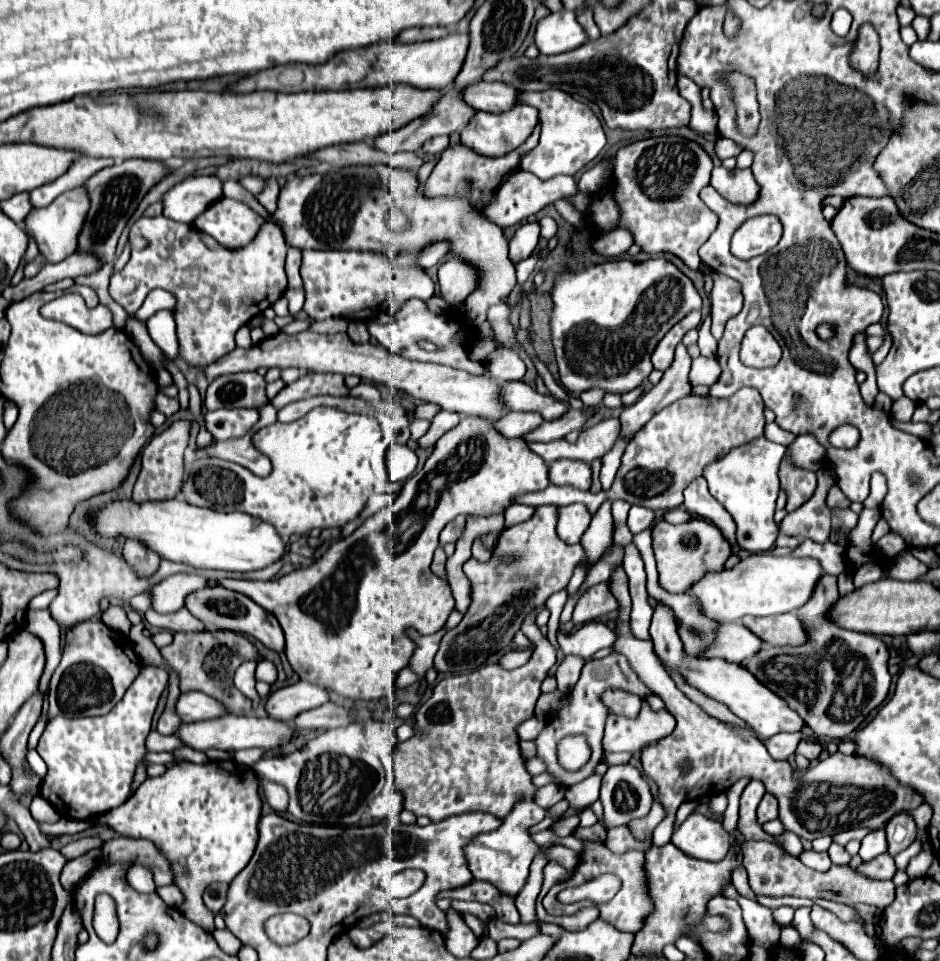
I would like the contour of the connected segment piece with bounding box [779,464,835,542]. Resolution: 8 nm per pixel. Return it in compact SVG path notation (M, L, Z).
M829 464L827 468L817 472L817 488L815 496L807 500L801 508L789 512L781 522L781 530L787 536L811 538L815 542L825 542L831 534L831 510L825 502L829 488L835 482L835 468Z

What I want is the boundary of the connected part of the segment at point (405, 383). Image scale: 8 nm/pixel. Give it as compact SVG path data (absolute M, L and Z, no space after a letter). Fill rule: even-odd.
M311 330L299 334L285 334L279 332L273 338L265 338L259 344L253 344L247 350L235 348L223 360L209 364L205 374L209 380L221 374L233 372L249 372L257 368L305 368L309 372L329 372L329 374L353 374L361 380L369 380L373 384L385 384L389 388L397 388L415 400L439 404L445 410L459 412L465 416L479 416L487 420L497 420L507 414L503 402L499 400L499 384L493 382L489 376L473 376L463 370L455 370L449 366L429 364L429 362L415 362L407 360L399 354L387 352L379 344L355 344L345 332L337 334L317 334Z

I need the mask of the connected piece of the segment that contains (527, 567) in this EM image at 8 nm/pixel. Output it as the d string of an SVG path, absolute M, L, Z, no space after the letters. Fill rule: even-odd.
M539 506L527 522L503 528L499 544L487 562L469 558L463 564L463 572L471 582L471 604L463 620L441 640L445 642L445 652L437 652L435 656L439 672L467 674L483 666L491 654L511 646L515 632L531 612L543 608L551 594L567 588L575 564L585 554L579 544L565 544L557 536L555 526L557 506Z

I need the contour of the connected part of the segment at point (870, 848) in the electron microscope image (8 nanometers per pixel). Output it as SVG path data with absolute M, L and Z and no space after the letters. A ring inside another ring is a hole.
M873 830L861 840L861 850L859 856L863 862L873 860L879 854L887 852L887 840L885 840L885 830Z

